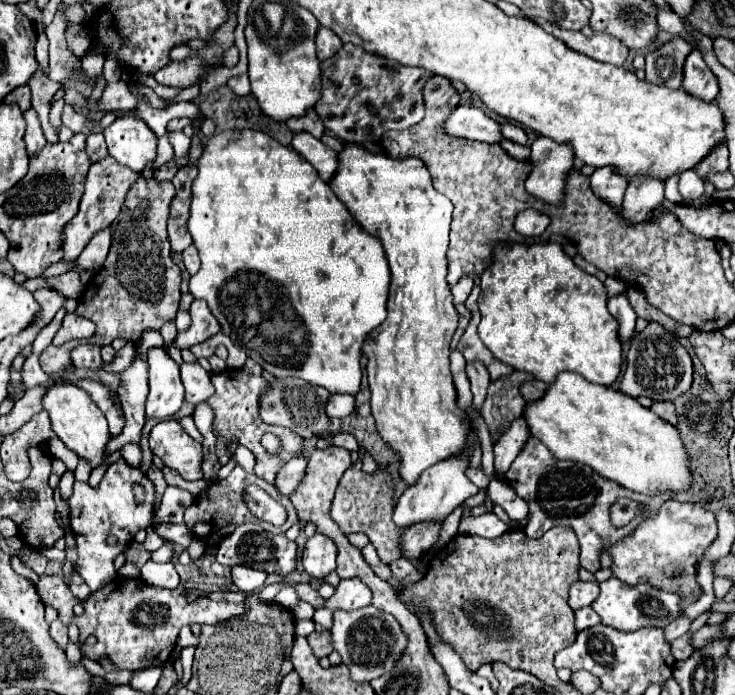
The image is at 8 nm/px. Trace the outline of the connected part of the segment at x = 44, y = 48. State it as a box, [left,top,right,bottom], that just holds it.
[35,32,49,75]

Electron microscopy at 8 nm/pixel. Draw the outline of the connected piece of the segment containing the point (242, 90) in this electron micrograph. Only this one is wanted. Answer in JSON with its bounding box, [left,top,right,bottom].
[226,74,250,96]

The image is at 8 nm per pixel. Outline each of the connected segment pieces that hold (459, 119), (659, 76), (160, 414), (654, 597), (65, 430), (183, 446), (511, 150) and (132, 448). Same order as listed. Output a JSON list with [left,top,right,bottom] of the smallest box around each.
[[442,106,502,142],[646,38,692,88],[146,348,184,418],[592,578,682,632],[44,384,112,470],[150,420,202,480],[500,140,530,162],[120,444,142,468]]

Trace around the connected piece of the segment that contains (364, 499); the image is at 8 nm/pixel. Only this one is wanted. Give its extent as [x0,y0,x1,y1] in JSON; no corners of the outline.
[332,462,404,564]

